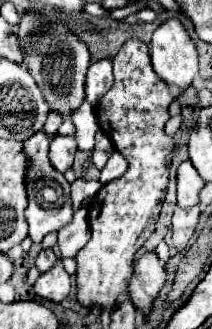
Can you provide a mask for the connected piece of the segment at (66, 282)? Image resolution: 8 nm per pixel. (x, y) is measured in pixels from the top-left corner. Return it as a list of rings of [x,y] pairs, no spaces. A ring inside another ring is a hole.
[[[57,261],[57,265],[49,273],[41,275],[33,285],[33,291],[41,299],[61,303],[71,293],[71,277],[63,269],[63,263]]]

